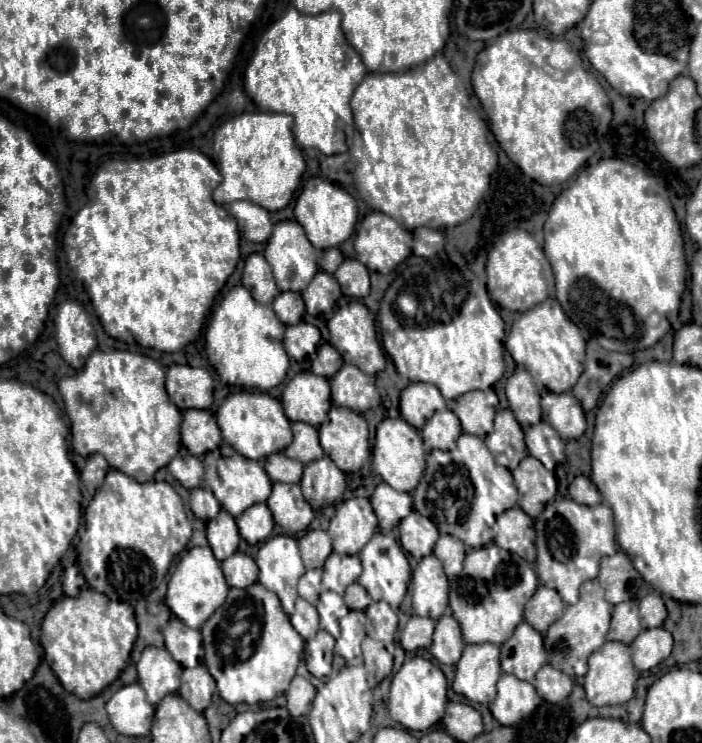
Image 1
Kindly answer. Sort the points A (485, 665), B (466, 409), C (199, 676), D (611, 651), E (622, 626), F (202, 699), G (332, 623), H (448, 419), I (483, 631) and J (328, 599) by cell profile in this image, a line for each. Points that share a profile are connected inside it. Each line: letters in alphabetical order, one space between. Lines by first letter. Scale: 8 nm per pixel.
A
B
C F
D
E
G J
H
I

